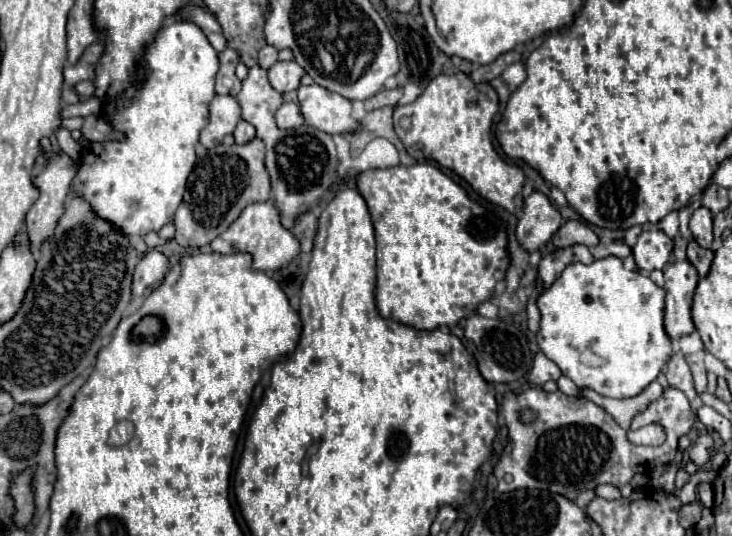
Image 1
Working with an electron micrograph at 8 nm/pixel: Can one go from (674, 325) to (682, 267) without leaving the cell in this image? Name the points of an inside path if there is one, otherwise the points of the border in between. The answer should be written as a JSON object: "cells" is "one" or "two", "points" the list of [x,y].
{"cells":"one","points":[[678,326],[679,299]]}

